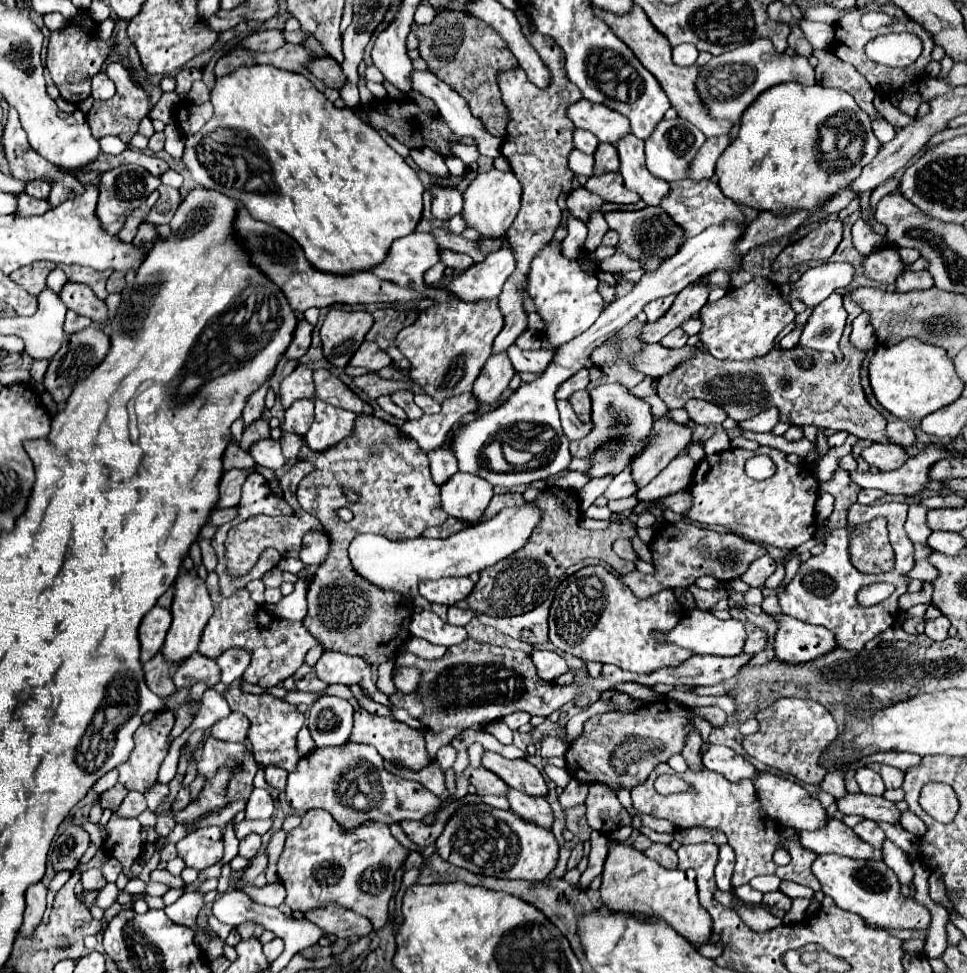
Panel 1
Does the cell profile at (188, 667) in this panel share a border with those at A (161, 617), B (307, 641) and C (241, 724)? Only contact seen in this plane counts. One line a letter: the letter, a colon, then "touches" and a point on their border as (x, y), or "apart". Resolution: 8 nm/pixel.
A: apart
B: touches (204, 655)
C: apart

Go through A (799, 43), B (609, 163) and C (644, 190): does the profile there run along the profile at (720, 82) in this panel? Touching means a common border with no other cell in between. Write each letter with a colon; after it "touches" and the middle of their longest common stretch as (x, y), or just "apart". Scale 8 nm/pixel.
A: touches (802, 55)
B: apart
C: apart

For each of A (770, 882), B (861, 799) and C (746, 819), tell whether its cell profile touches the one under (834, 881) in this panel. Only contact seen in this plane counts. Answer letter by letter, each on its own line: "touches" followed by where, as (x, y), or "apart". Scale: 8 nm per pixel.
A: apart
B: apart
C: touches (813, 872)

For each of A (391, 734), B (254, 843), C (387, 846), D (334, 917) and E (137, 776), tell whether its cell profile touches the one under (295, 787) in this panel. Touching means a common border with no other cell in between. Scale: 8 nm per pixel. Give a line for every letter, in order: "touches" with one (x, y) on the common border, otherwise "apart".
A: touches (368, 744)
B: apart
C: touches (332, 818)
D: apart
E: apart

